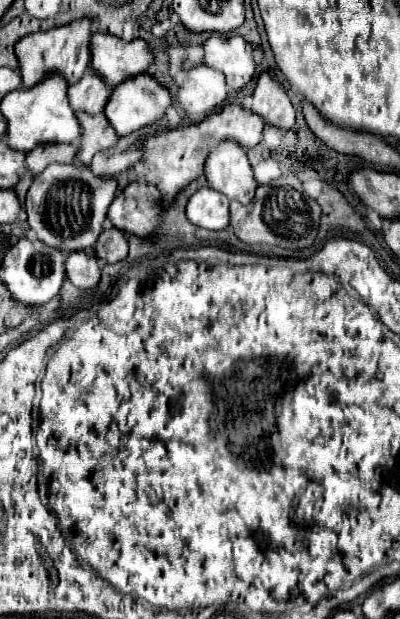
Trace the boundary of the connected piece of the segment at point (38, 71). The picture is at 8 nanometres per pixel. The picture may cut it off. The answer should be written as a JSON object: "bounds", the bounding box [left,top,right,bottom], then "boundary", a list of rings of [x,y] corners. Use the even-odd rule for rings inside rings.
{"bounds":[16,19,92,87],"boundary":[[[76,19],[66,27],[56,27],[50,31],[40,31],[26,35],[16,43],[16,57],[20,61],[24,87],[36,85],[46,73],[56,71],[68,79],[70,85],[78,83],[90,65],[90,37],[92,37],[92,19]]]}

